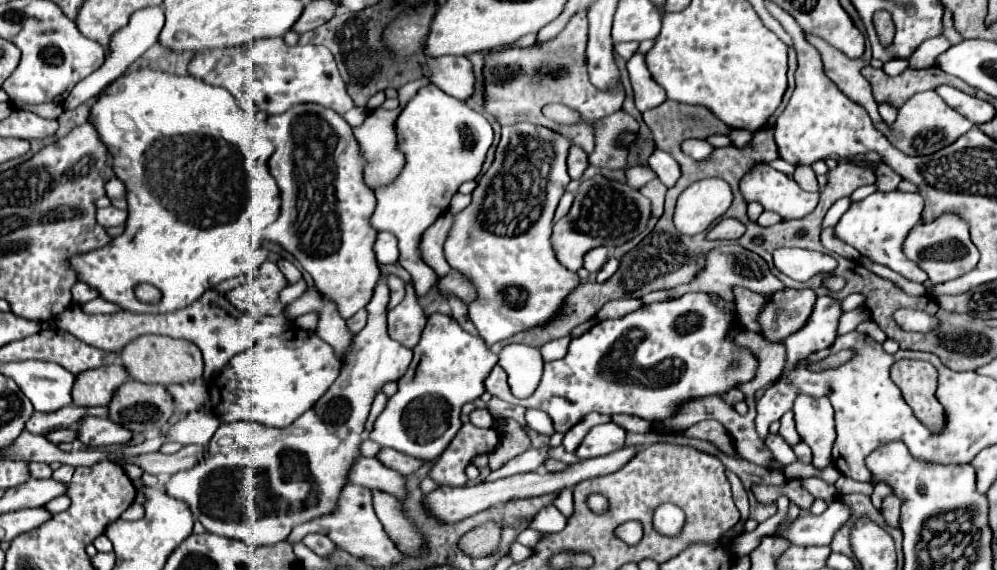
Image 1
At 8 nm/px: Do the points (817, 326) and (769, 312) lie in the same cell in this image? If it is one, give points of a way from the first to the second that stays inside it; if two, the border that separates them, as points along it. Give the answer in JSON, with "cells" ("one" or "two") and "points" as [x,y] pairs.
{"cells":"two","points":[[783,343],[790,335],[796,334],[798,331],[803,330],[804,325],[808,322],[808,319],[811,319],[812,311],[814,311],[817,298]]}

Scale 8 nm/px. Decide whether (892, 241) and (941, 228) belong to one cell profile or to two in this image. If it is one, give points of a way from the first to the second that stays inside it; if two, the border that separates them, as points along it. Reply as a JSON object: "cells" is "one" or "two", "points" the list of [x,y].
{"cells":"two","points":[[921,222],[911,228],[904,241],[902,251],[910,261],[916,263],[922,271],[925,271],[925,274],[928,274],[928,280]]}

